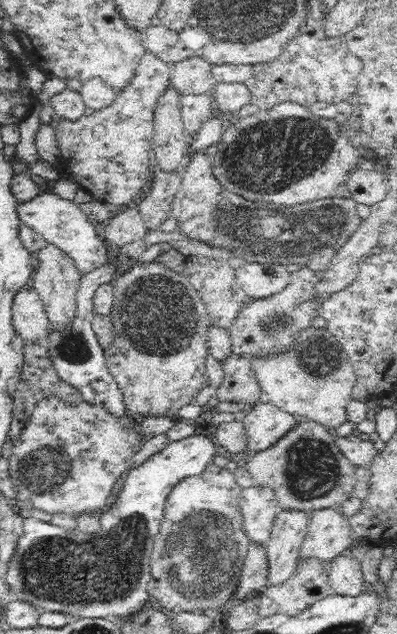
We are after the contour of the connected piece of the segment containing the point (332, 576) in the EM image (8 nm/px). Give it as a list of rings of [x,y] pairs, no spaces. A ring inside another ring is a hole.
[[[348,553],[334,558],[326,567],[327,583],[332,594],[357,598],[365,592],[367,584],[361,577],[359,563]]]

